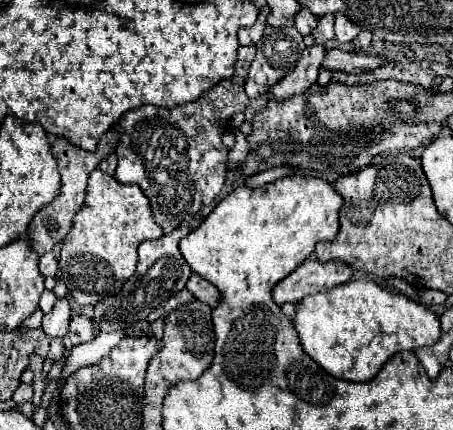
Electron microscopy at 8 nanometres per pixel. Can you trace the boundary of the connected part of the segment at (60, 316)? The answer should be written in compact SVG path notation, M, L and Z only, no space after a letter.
M66 298L56 300L52 312L48 312L42 320L42 330L48 338L64 338L70 324L70 306Z

